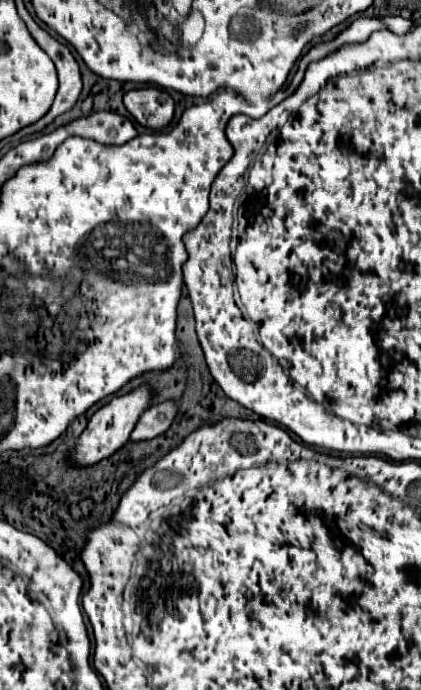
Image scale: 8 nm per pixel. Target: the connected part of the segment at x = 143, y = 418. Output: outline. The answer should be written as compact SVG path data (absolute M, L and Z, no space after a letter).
M172 401L150 407L140 415L140 421L136 423L134 433L130 435L130 441L148 441L162 435L172 425L174 415L176 415L176 405Z

